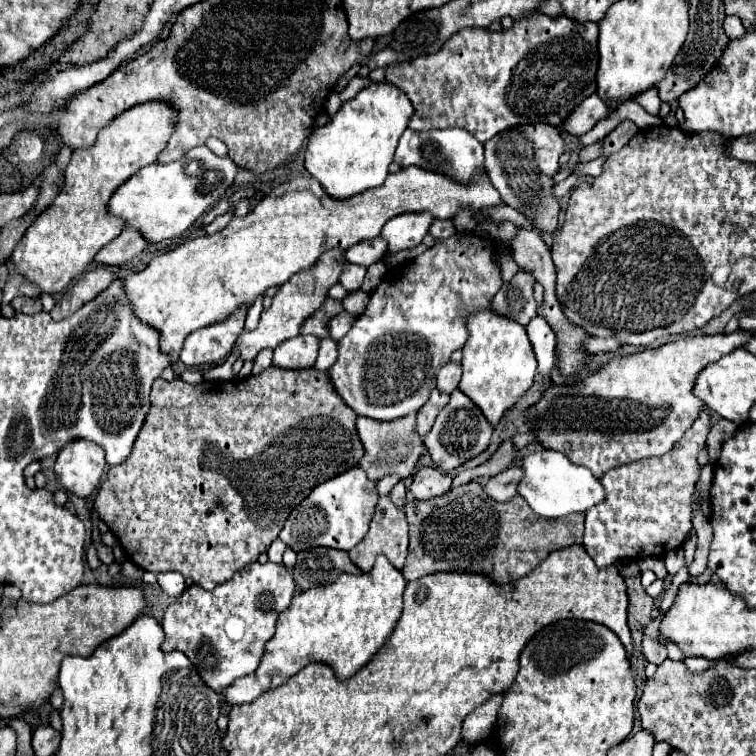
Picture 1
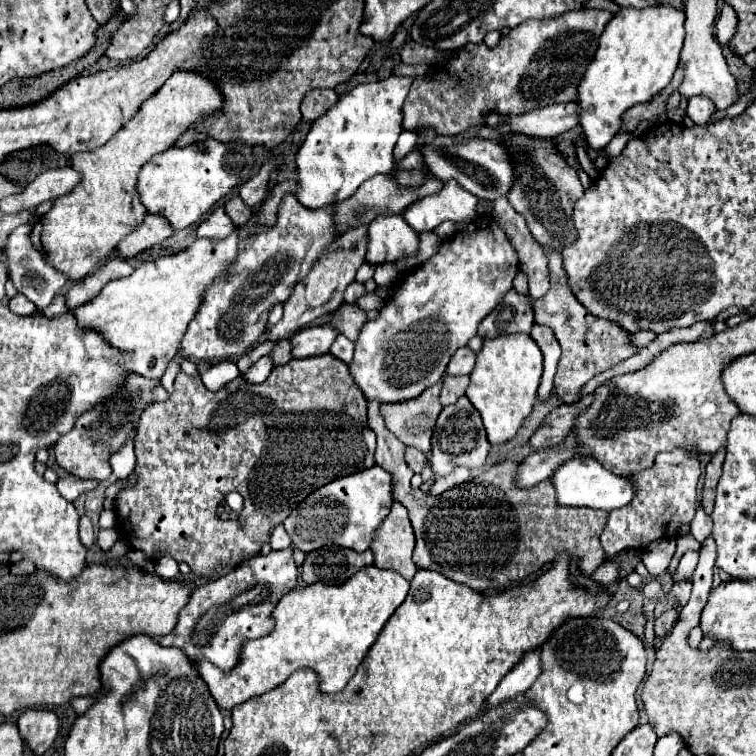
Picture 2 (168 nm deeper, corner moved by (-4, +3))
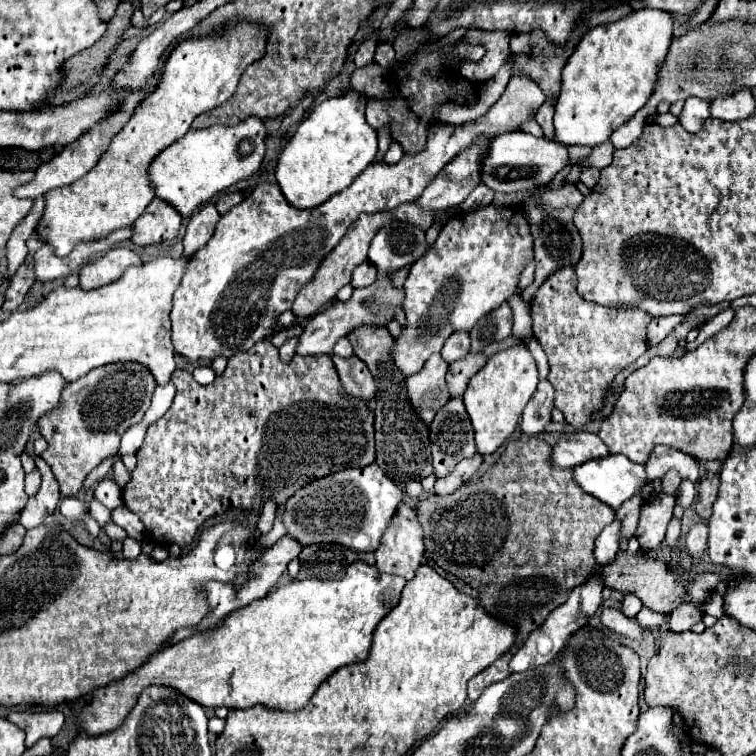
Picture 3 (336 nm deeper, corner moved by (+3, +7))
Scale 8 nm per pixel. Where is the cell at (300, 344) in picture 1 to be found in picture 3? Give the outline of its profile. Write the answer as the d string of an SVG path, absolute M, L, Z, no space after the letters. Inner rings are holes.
M378 276L374 284L366 288L358 288L352 292L348 302L334 302L330 304L324 312L318 312L314 318L308 320L300 344L298 344L298 354L332 354L334 344L338 338L344 338L350 334L350 330L356 330L358 326L382 326L386 328L388 322L394 320L396 308L402 308L402 298L404 290L392 286L388 276Z

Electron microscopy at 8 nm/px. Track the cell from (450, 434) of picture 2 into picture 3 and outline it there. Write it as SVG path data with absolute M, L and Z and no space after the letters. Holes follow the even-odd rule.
M452 398L442 410L438 410L430 424L430 442L434 474L438 478L450 474L460 460L476 454L474 430L462 398Z

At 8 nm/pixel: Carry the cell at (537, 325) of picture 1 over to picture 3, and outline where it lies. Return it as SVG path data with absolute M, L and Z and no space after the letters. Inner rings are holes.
M548 380L539 381L534 396L524 408L520 430L530 436L546 432L546 426L552 422L552 408L554 408L554 386Z

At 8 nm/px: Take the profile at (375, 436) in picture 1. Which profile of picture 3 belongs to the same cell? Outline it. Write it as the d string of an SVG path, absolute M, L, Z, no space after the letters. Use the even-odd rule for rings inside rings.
M432 354L428 360L426 360L426 366L418 372L418 374L410 374L408 380L406 380L406 390L408 390L408 396L410 396L410 402L412 406L416 408L416 412L420 414L420 418L430 424L436 416L436 412L450 400L450 392L448 392L448 386L446 386L446 376L448 372L448 364L444 362L444 358L440 354Z

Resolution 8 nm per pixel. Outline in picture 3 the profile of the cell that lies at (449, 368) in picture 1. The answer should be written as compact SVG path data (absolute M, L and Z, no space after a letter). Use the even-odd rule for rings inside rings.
M454 332L442 348L442 358L446 358L446 362L454 362L460 360L468 354L470 350L470 334L468 332Z

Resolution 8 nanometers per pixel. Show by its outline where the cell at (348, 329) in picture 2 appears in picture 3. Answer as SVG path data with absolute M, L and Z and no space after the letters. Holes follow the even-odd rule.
M362 326L354 330L348 340L354 346L354 354L368 366L376 378L376 396L374 396L374 414L376 414L376 464L390 476L390 480L422 480L434 474L430 462L430 426L418 418L416 410L406 398L406 376L394 366L392 346L394 338L388 330Z

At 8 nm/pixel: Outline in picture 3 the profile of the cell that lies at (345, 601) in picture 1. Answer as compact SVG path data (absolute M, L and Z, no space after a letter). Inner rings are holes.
M358 560L348 566L342 580L296 580L278 586L264 598L228 614L226 620L214 630L194 634L174 646L168 646L150 656L146 664L126 678L94 690L90 702L78 714L78 730L86 732L88 736L102 736L116 730L136 706L136 700L146 686L166 686L178 690L178 694L198 702L204 708L264 706L268 710L300 710L336 668L368 658L374 628L400 602L404 584L404 578L382 574L376 570L376 566L368 566L366 562Z

